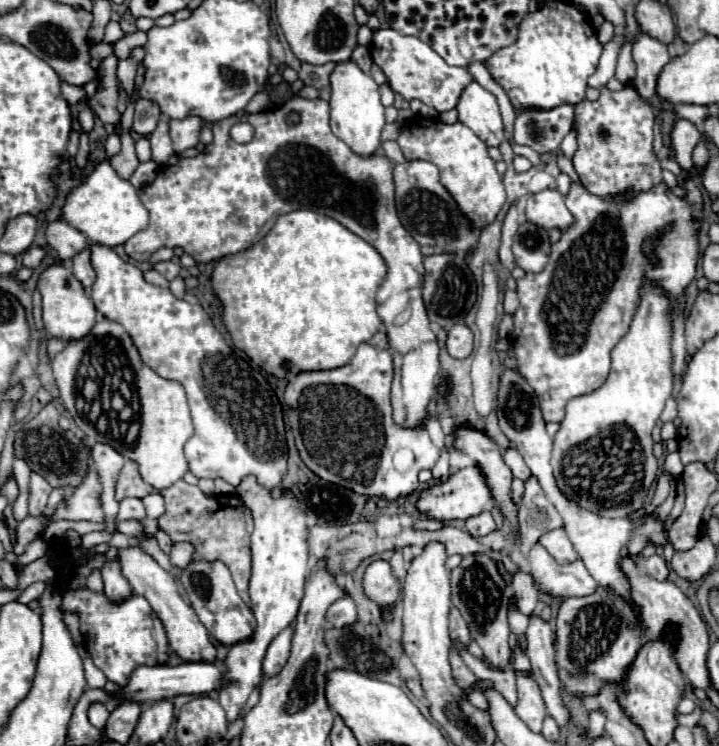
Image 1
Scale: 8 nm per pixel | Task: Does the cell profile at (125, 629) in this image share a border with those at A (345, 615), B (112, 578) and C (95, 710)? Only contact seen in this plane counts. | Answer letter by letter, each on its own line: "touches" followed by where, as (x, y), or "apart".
A: apart
B: touches (115, 600)
C: apart

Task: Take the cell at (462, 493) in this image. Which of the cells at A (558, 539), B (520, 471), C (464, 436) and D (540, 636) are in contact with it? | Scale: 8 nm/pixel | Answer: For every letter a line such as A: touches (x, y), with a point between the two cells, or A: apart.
A: apart
B: apart
C: touches (486, 482)
D: apart

